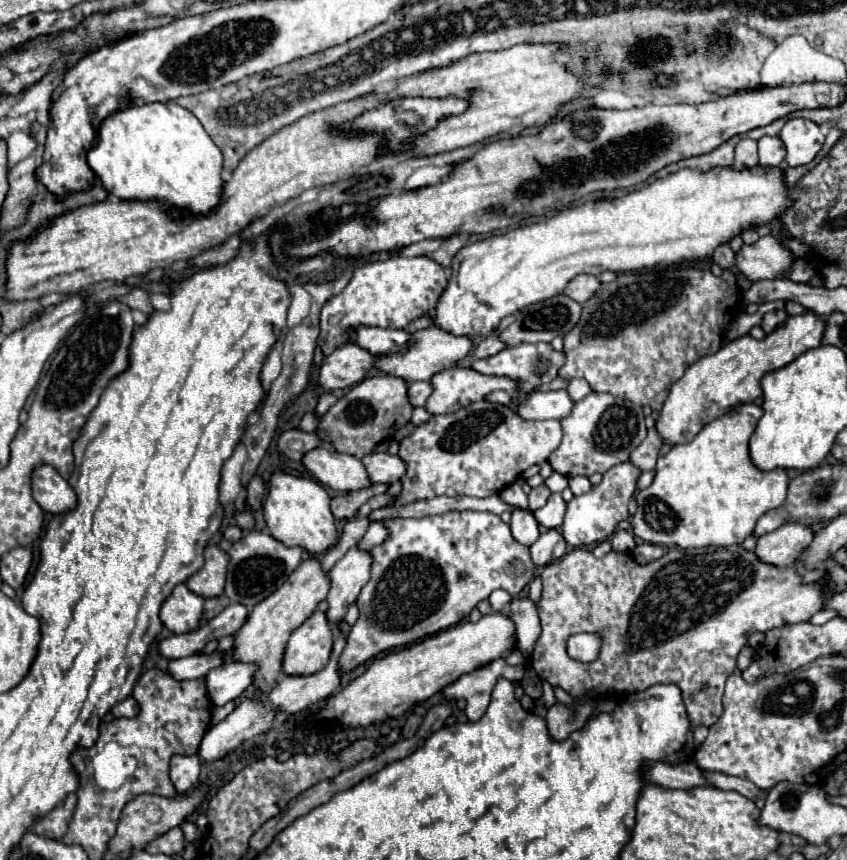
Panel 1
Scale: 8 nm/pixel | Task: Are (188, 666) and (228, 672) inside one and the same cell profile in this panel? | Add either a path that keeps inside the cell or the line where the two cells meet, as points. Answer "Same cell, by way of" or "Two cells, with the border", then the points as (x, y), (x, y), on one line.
Two cells, with the border (205, 678), (205, 675), (208, 675), (209, 671), (212, 671), (213, 669), (215, 669), (215, 667), (220, 667), (224, 662), (226, 662), (228, 658)

